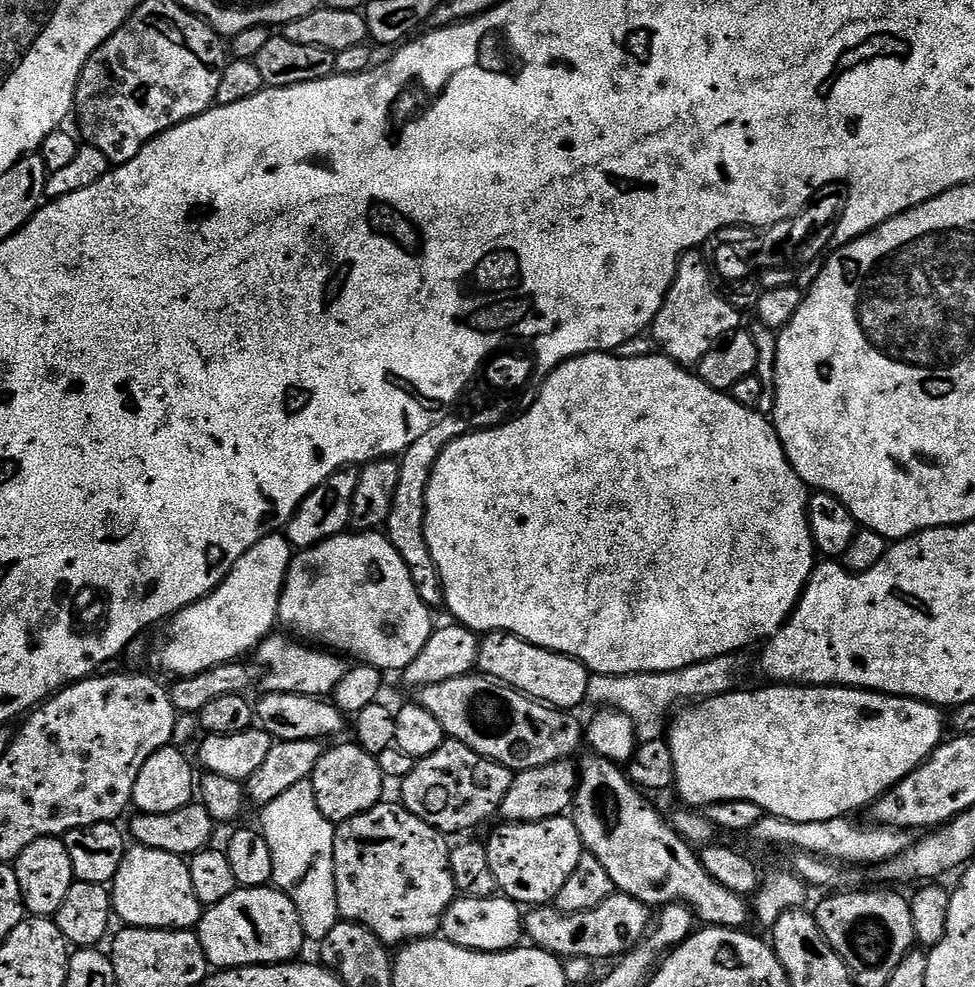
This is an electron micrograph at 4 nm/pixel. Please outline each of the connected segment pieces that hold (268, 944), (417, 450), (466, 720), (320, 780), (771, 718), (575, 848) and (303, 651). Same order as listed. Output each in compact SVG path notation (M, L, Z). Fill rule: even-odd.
M272 886L237 887L230 898L211 905L201 915L198 935L209 965L216 970L259 968L266 964L287 964L306 947L302 922L294 902Z
M452 423L430 426L430 430L426 430L426 434L418 438L418 442L414 442L403 452L398 474L398 490L394 494L394 506L390 506L390 518L386 525L388 541L392 543L394 550L398 550L399 557L406 564L406 570L410 572L410 578L414 582L414 590L418 590L418 598L422 598L426 607L433 610L443 609L445 603L444 587L434 566L434 558L430 558L430 546L426 546L426 490L442 450L446 450L446 446L450 446L450 442L454 442L459 436L465 435L466 428Z
M469 674L438 682L434 686L419 689L418 703L442 724L445 737L470 746L479 756L498 762L512 769L513 773L525 772L555 764L557 760L568 760L582 748L582 724L575 720L573 713L559 708L549 708L539 700L532 700L517 688L500 684L483 674Z
M355 742L335 744L333 743L331 745L333 748L329 747L322 754L318 766L314 766L310 779L314 786L318 810L322 810L324 817L338 826L381 803L385 799L386 778L380 769L379 759L362 750L359 744Z
M772 684L756 688L753 692L737 690L715 696L709 700L693 702L681 707L671 717L666 728L666 741L673 756L674 791L685 800L692 810L703 810L718 802L754 802L769 816L790 822L826 822L851 817L859 808L867 809L876 803L885 792L902 782L915 768L923 764L928 756L945 739L946 716L934 704L925 700L912 700L909 696L885 696L882 692L869 692L863 688L837 688L835 686L801 686L799 684Z
M565 814L533 824L504 822L501 825L501 828L486 840L490 854L490 870L494 870L497 889L521 906L551 905L558 890L562 890L566 883L566 878L574 874L578 858L586 851L584 843L580 841L575 819Z
M273 634L267 636L256 647L254 659L264 667L264 692L293 692L303 696L331 697L332 691L342 682L346 671L339 655L328 650L317 650L291 635Z

